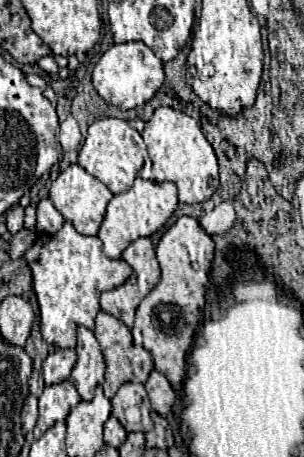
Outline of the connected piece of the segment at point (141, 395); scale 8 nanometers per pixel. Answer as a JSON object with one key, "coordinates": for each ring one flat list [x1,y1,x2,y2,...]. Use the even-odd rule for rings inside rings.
{"coordinates":[[128,382,128,384,120,386,116,396,112,398,112,416,116,416,128,432,138,432,138,430,148,432,148,430,152,430,154,422,150,418,150,402,148,402,148,394,146,394,144,386,134,384,134,382],[130,406,138,406,140,412,142,412,142,420,138,424,128,424,126,422,124,414]]}

